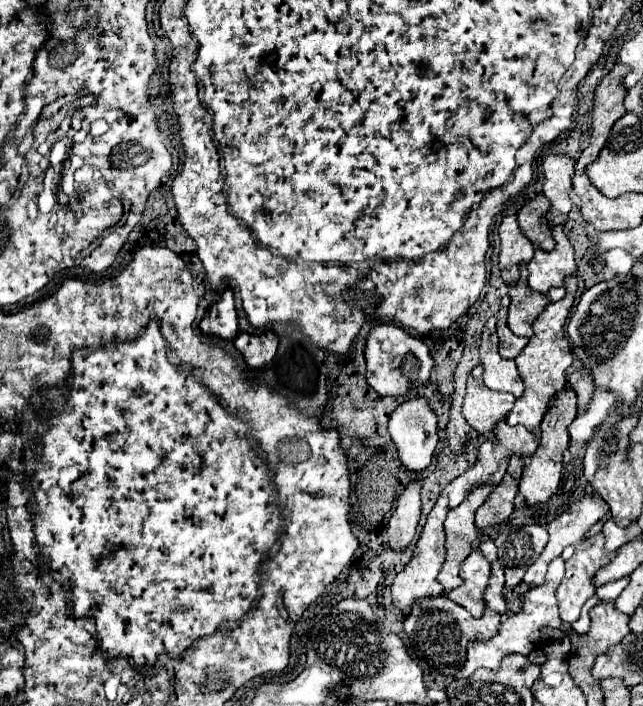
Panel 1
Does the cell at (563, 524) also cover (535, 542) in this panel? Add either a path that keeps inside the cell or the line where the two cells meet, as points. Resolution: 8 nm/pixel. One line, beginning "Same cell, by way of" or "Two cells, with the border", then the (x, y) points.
Two cells, with the border (523, 581), (528, 567), (538, 560), (540, 553), (544, 552), (548, 544), (549, 531), (546, 524)

